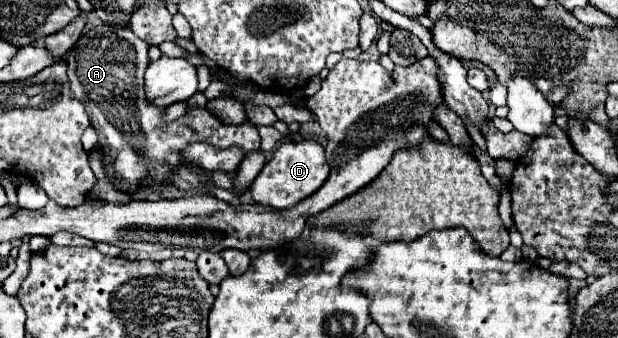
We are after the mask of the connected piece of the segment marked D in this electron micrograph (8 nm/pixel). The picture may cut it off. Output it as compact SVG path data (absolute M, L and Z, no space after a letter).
M314 139L286 141L274 151L272 159L262 167L262 171L250 185L250 193L256 203L262 203L274 209L288 209L298 201L310 197L312 193L316 193L328 179L328 173L330 173L330 165L318 141Z

